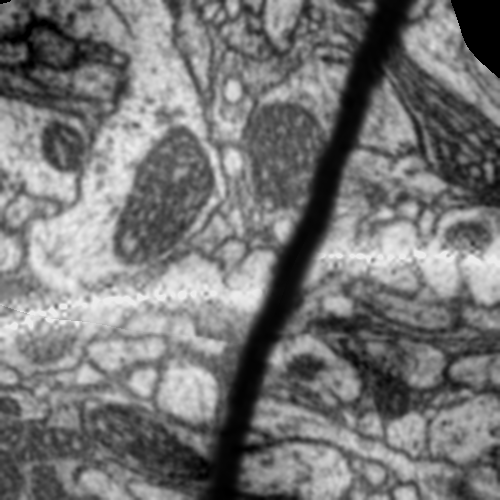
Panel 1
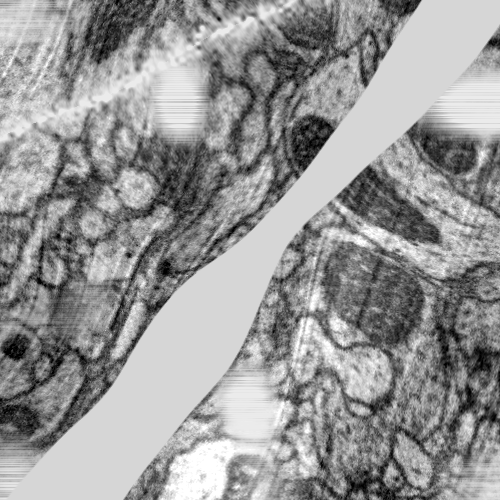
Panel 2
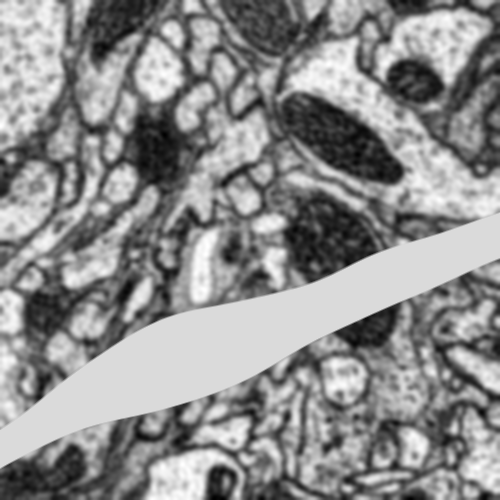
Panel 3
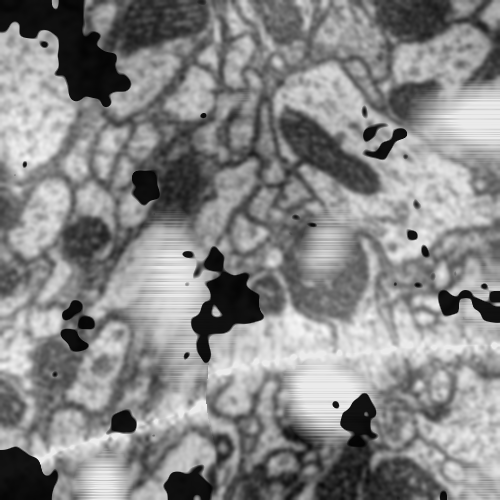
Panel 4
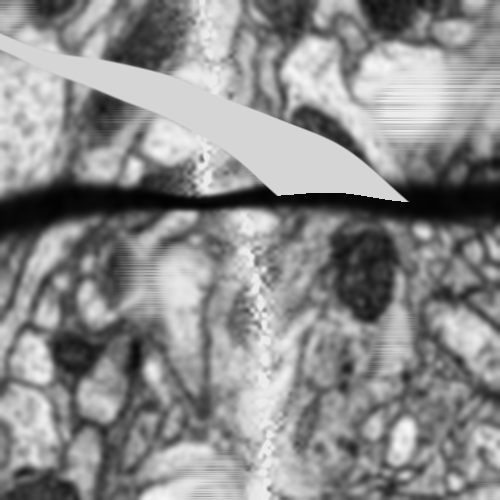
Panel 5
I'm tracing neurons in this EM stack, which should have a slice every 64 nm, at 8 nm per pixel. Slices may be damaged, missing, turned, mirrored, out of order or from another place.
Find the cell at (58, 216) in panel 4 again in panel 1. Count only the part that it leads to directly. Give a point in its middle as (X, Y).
(323, 474)

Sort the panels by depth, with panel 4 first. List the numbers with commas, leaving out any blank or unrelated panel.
4, 2, 3, 1, 5

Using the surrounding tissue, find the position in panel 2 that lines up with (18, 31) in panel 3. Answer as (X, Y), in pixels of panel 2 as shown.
(13, 51)

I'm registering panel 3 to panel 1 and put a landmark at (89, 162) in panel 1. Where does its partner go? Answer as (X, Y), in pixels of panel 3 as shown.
(386, 95)

